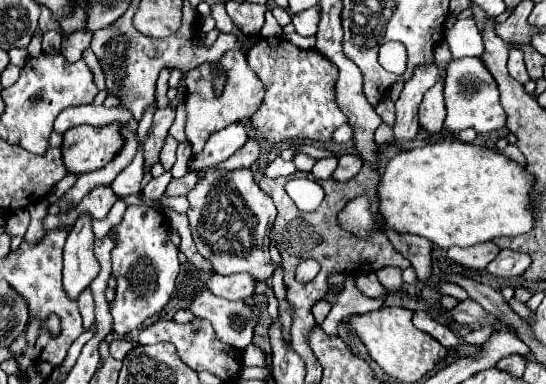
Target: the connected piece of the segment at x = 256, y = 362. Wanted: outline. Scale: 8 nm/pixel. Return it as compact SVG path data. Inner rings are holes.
M249 344L243 352L243 366L265 366L265 354L255 344Z

